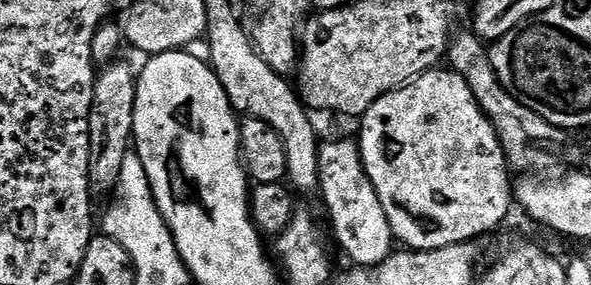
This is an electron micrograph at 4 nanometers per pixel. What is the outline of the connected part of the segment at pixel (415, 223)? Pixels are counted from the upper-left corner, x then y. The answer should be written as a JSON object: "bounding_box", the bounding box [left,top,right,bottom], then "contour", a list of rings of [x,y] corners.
{"bounding_box":[357,67,513,251],"contour":[[[450,67],[431,69],[423,76],[410,81],[408,85],[402,85],[400,89],[381,95],[381,99],[377,99],[377,103],[373,103],[373,107],[369,107],[369,111],[363,114],[361,124],[363,124],[364,133],[357,137],[357,143],[363,154],[363,165],[389,215],[389,223],[393,227],[396,242],[403,244],[404,241],[407,244],[404,246],[408,250],[433,251],[441,247],[453,247],[457,243],[475,241],[486,233],[493,232],[510,215],[511,205],[513,209],[513,177],[510,177],[512,174],[509,172],[507,152],[503,150],[503,143],[499,140],[495,125],[487,118],[467,80],[459,73],[454,73]]]}

